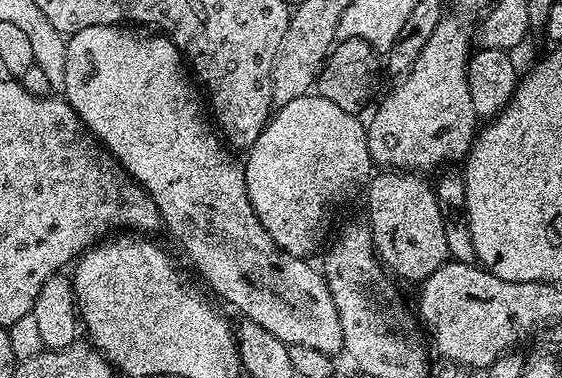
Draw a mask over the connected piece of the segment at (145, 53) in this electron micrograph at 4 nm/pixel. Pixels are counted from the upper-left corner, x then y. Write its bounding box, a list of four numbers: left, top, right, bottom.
[62,24,343,356]

